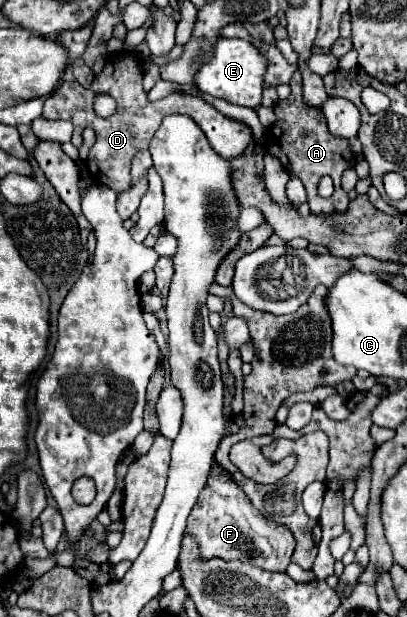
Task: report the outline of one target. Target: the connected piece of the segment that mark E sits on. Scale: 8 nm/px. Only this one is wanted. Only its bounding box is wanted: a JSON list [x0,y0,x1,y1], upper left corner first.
[197,39,267,107]

